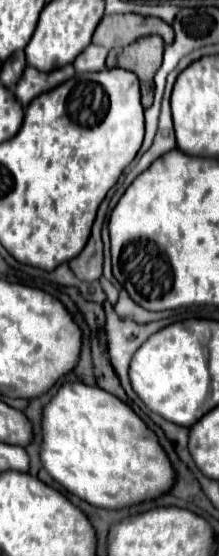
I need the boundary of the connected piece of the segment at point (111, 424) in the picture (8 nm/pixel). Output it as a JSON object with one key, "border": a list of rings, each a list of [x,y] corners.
{"border":[[[67,382],[43,410],[41,462],[45,470],[81,500],[121,510],[167,494],[177,476],[157,434],[117,396],[81,382]]]}

